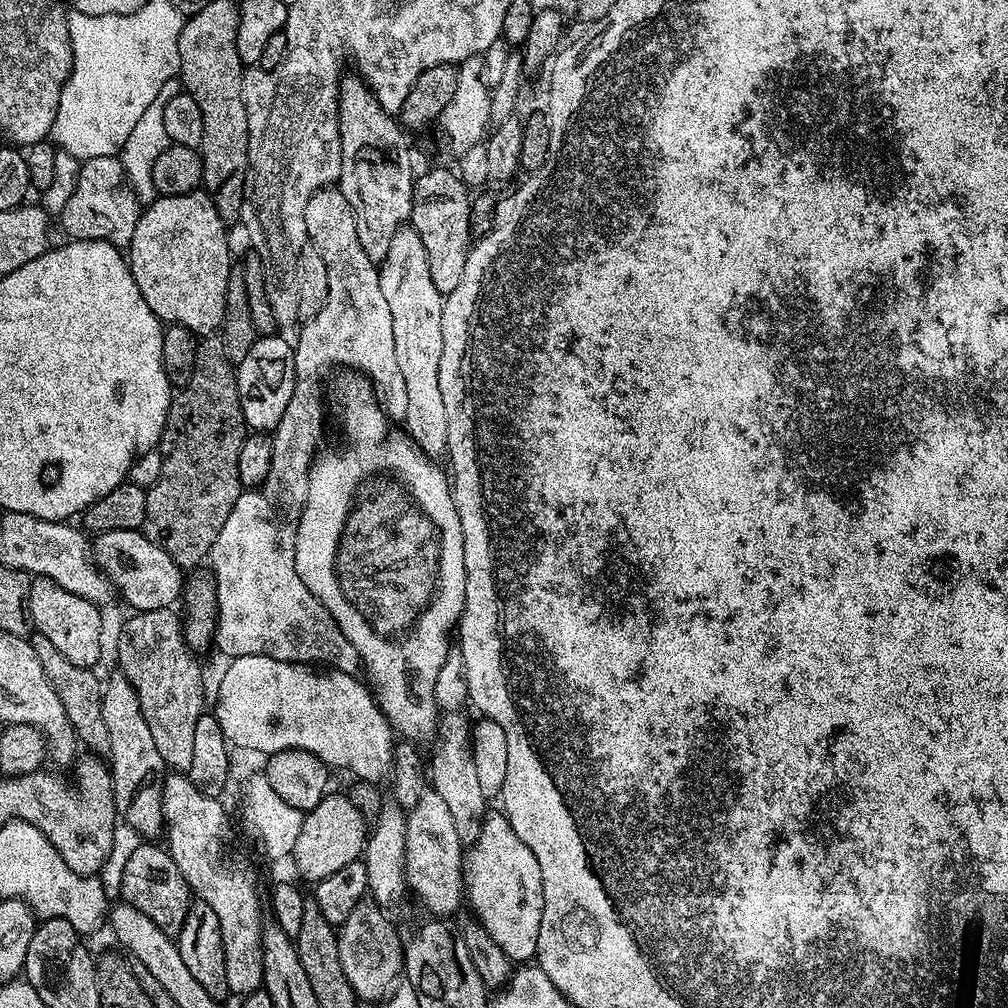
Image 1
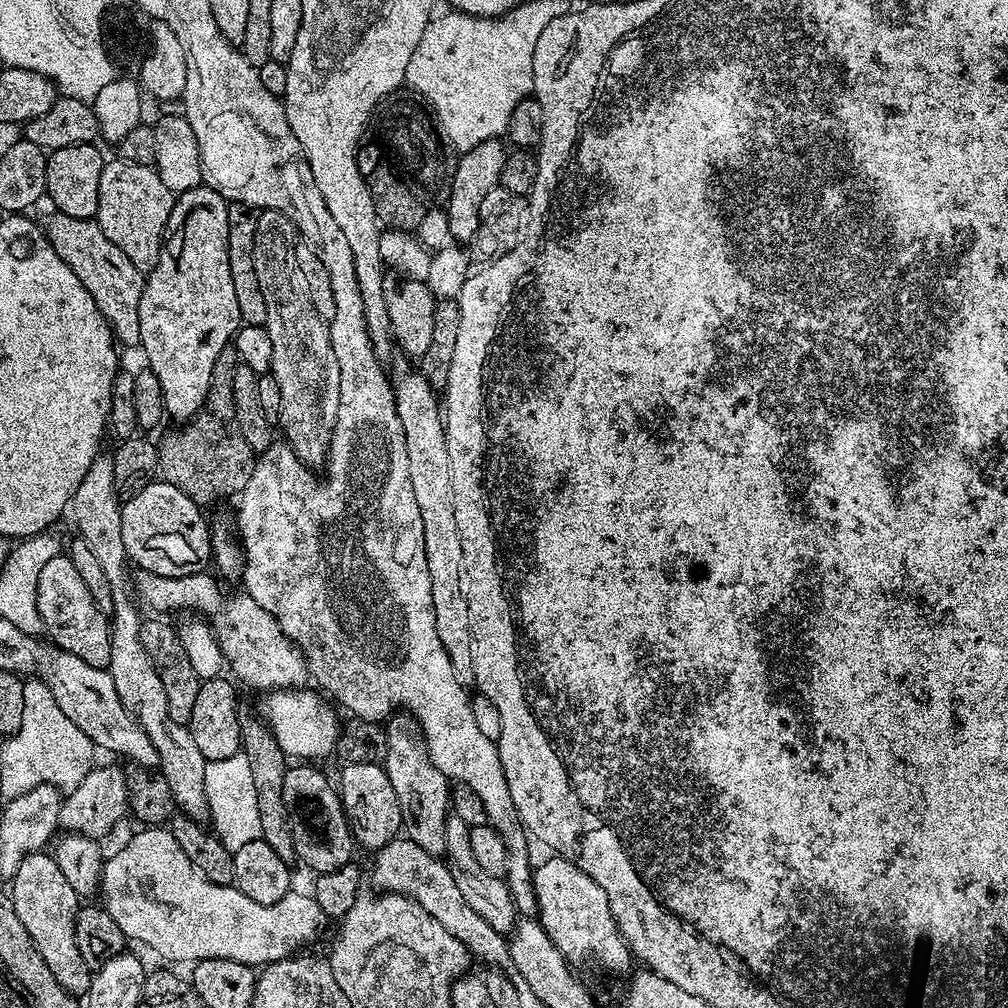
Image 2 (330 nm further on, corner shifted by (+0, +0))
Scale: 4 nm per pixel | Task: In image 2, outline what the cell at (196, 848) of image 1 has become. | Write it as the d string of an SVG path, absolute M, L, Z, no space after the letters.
M101 454L87 468L86 478L82 478L78 490L73 494L70 501L70 516L72 512L72 520L76 523L77 530L80 531L77 532L79 539L84 540L86 546L90 546L90 551L98 557L98 562L102 562L102 571L106 573L106 582L110 582L114 610L110 616L110 662L107 667L108 673L110 678L114 678L114 690L118 690L118 698L122 698L122 706L126 706L126 710L131 712L132 717L140 723L142 730L146 730L150 742L154 742L154 750L158 750L158 758L160 759L158 771L166 778L166 782L170 782L170 790L176 795L179 811L185 816L192 817L193 820L204 822L210 816L208 813L208 798L206 796L206 766L208 761L205 760L202 750L198 750L198 746L194 743L194 738L188 725L179 724L174 722L174 718L170 718L170 710L166 707L166 690L162 687L162 678L158 678L158 670L154 670L154 662L150 662L150 654L146 654L146 650L142 646L142 638L140 637L141 609L134 599L134 584L130 579L130 572L128 576L128 568L130 569L128 551L126 550L126 542L122 542L121 503L122 497L116 493L112 457L108 454Z

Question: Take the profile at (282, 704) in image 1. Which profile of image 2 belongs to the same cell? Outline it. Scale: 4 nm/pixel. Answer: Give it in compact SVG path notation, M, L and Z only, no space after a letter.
M308 686L273 688L265 691L261 696L264 697L260 700L260 708L258 704L259 715L274 734L274 738L285 756L289 758L297 756L300 759L297 761L312 762L315 761L312 759L319 752L331 753L335 749L342 724L340 720L336 721L336 716L332 713L333 705L319 691Z

